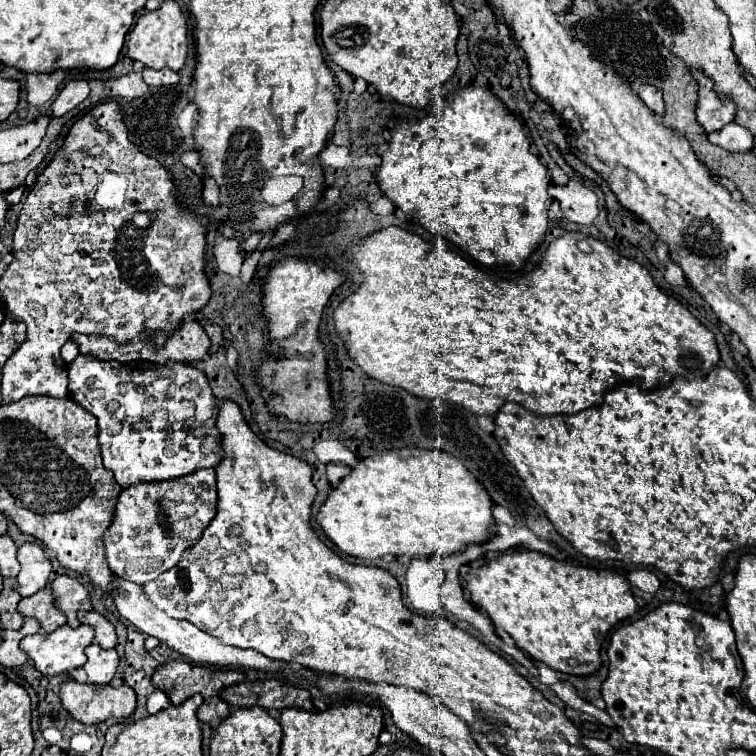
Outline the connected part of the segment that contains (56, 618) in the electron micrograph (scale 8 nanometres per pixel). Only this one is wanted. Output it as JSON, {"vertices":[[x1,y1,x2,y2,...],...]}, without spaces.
{"vertices":[[47,587,37,591,31,597,21,599,17,605,17,611,23,617,35,617,43,631,55,631,57,627,67,623,65,615,53,605,53,595,51,595,51,589]]}

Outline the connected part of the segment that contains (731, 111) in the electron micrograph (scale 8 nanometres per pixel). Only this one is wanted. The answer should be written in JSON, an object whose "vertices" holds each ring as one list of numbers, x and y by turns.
{"vertices":[[691,69,693,77,699,85,699,103,697,103,697,121,705,127,707,133,723,129,727,123,735,119,735,105,731,101,719,99,713,91,711,79,703,77,699,69]]}

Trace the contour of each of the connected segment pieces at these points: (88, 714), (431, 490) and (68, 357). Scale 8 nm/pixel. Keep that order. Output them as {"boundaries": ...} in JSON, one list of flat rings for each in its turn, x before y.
{"boundaries":[[[67,681,61,687,61,701,73,719,91,725,109,717,133,715,137,695,129,685,99,687,91,683]],[[403,447,359,459,351,473,329,491,315,521,343,553,353,557,445,557,493,535,491,505,491,497,457,457]],[[73,339,67,341,67,343,63,345,63,349,61,349,61,357,63,357,67,363,75,361,75,359,79,357,79,345,77,345]]]}

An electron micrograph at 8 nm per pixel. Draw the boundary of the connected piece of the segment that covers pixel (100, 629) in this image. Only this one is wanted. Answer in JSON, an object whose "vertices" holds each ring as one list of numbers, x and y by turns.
{"vertices":[[83,611,77,613,77,619,81,623,87,623,95,629,95,643,101,645,103,649,113,649,117,643,117,635,115,635,115,627,97,611]]}

